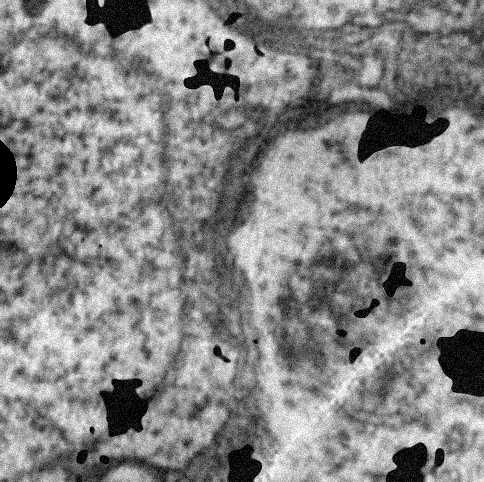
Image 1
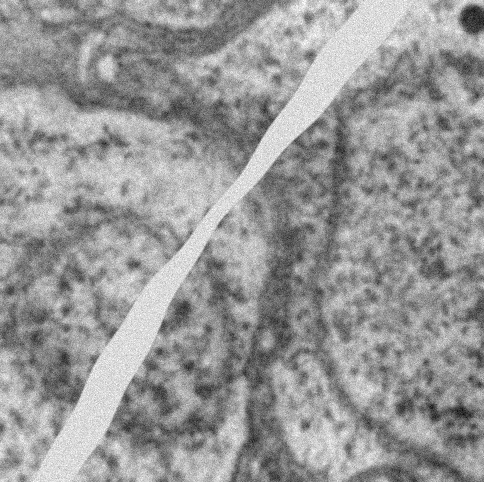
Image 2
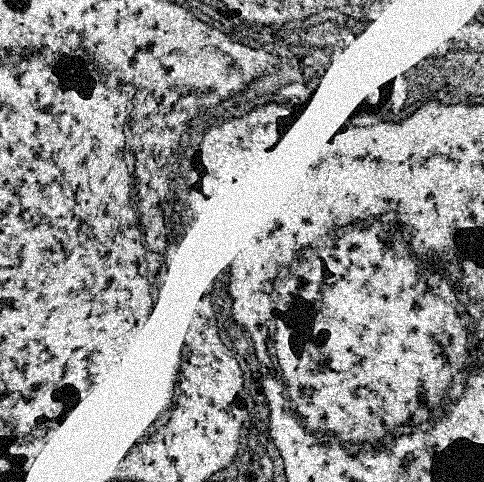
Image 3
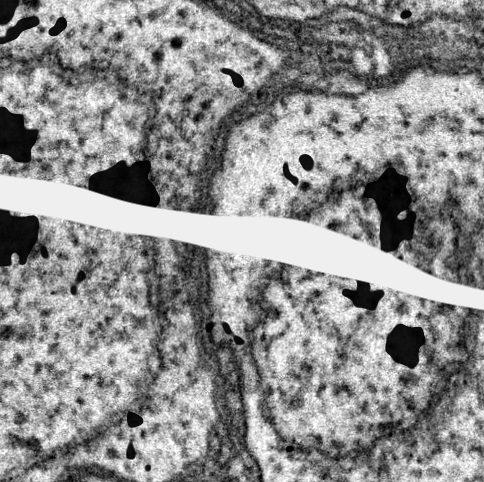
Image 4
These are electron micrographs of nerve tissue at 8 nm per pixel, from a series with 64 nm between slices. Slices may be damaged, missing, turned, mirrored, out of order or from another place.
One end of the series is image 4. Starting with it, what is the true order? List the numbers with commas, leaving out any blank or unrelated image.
4, 3, 2, 1

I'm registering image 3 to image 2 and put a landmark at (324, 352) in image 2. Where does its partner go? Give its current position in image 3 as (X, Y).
(188, 357)

